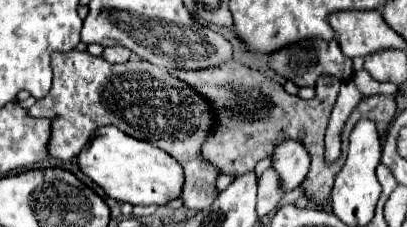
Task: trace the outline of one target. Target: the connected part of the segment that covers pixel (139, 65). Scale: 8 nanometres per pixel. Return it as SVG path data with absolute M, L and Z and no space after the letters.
M73 49L67 53L53 53L51 67L53 67L53 87L51 87L49 95L43 97L41 101L37 101L27 111L31 117L51 119L51 137L49 137L49 157L51 159L59 159L63 163L75 159L79 155L79 151L87 145L87 139L93 135L93 131L97 131L103 125L115 125L123 133L127 133L135 139L143 139L143 141L149 141L153 145L161 147L163 151L167 151L181 163L181 167L185 169L185 187L181 193L185 207L201 211L217 199L219 191L215 185L217 185L219 171L217 171L217 167L213 167L211 163L205 163L205 159L201 159L201 143L205 143L205 139L209 139L209 135L213 135L213 125L215 125L211 105L207 103L205 95L201 95L187 83L181 83L167 69L157 67L143 59L137 59L137 61L129 59L127 63L111 65L103 57L95 57L95 55L89 55L87 51L81 53L81 51Z

